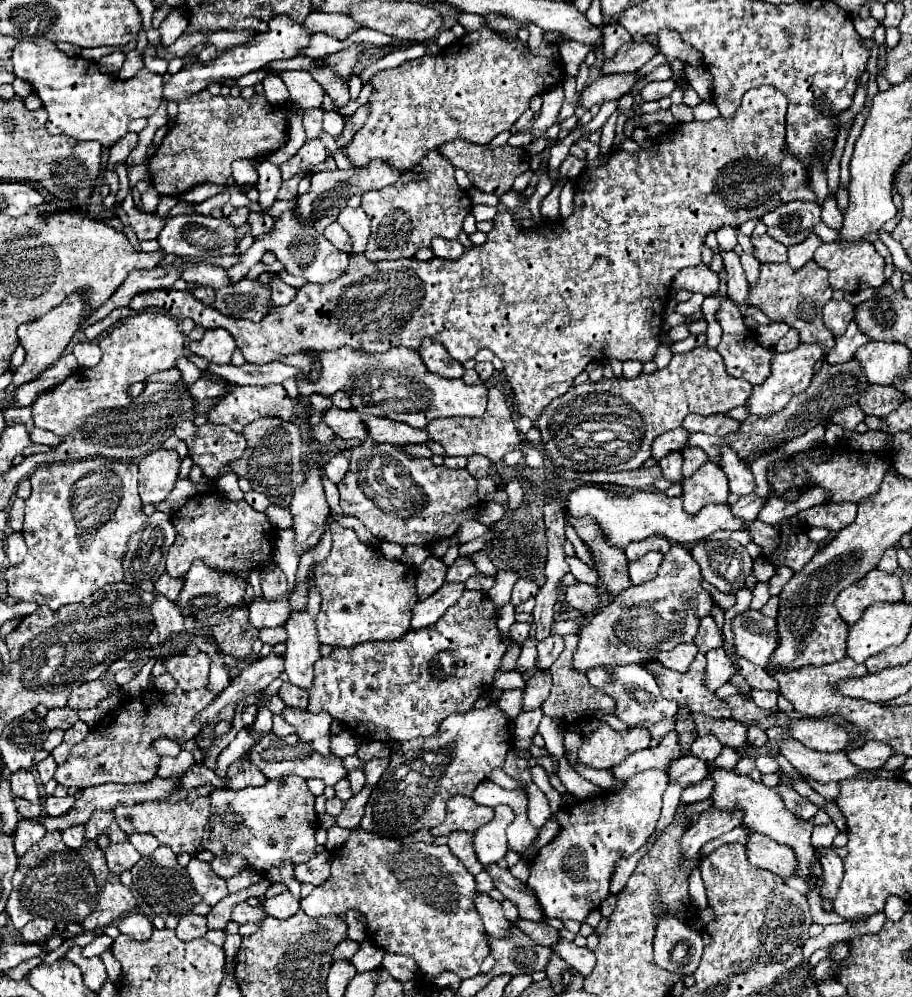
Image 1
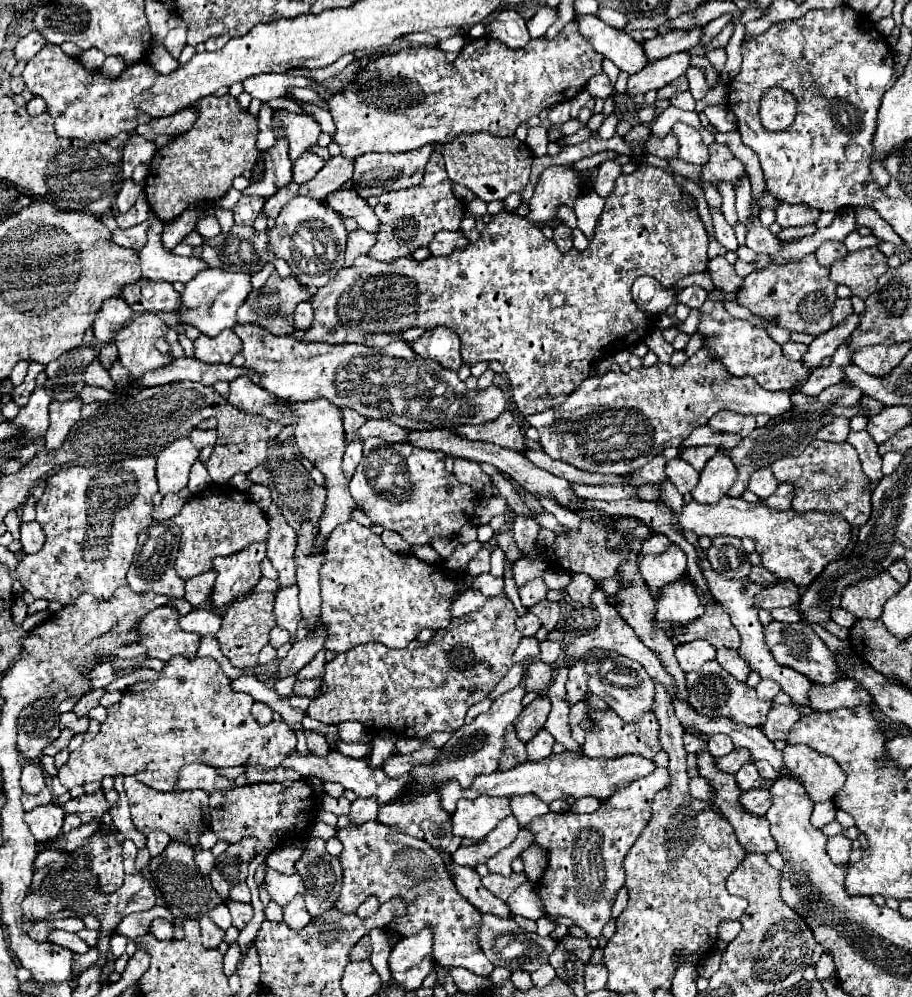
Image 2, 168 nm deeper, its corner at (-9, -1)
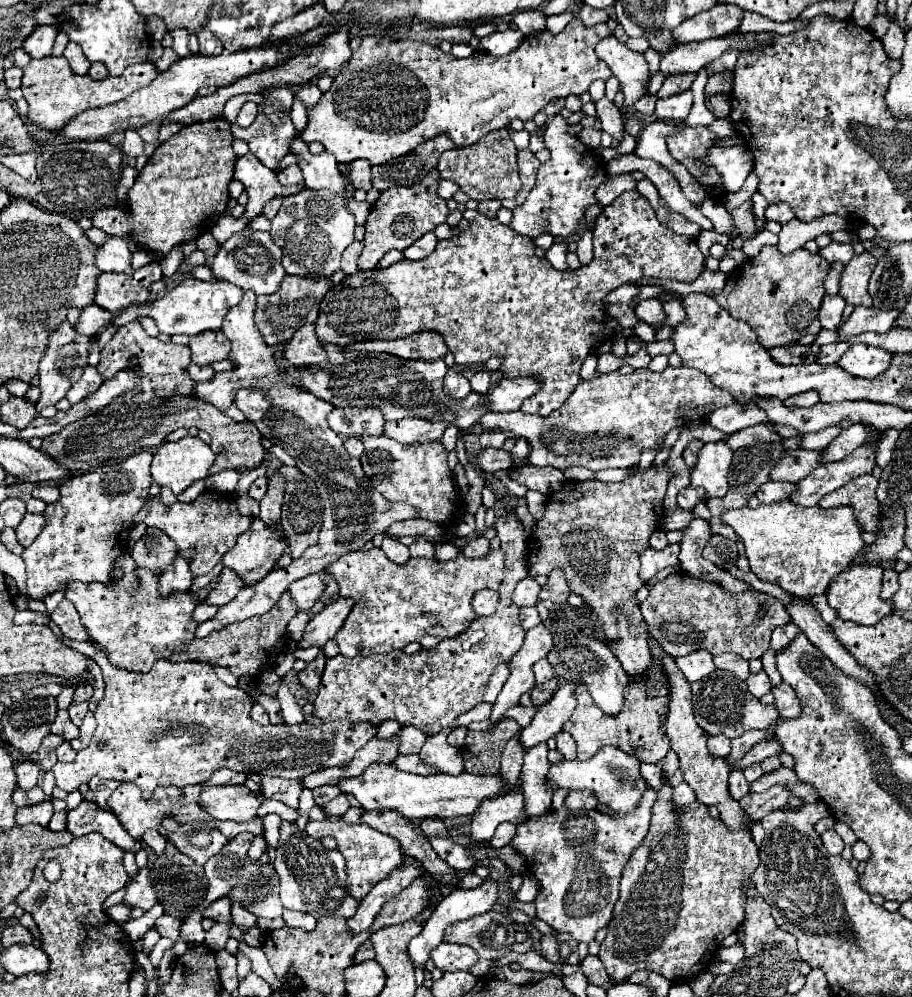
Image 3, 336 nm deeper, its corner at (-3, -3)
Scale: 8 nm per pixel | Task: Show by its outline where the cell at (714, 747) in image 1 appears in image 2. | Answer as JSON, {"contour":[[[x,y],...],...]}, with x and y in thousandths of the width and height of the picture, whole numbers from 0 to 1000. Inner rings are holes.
{"contour":[[[782,737],[775,743],[775,751],[782,759],[793,759],[793,757],[799,757],[806,749],[804,749],[804,743],[797,737]]]}

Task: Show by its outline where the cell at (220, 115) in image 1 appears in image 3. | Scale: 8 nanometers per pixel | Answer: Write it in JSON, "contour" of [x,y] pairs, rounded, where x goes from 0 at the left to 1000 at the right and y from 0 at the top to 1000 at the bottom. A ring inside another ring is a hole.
{"contour":[[[236,117],[201,127],[170,149],[139,196],[146,214],[146,238],[157,250],[181,256],[190,246],[229,232],[247,214],[249,186],[262,159],[253,143],[253,123],[247,117]]]}

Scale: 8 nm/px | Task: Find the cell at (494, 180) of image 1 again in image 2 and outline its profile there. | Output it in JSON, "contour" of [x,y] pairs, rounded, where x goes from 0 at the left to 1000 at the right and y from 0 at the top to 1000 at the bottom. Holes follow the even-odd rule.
{"contour":[[[536,133],[505,135],[499,141],[486,145],[484,155],[486,155],[492,180],[497,184],[510,186],[525,200],[534,204],[545,200],[552,202],[560,194],[571,194],[580,184],[584,153],[567,137],[541,137]]]}

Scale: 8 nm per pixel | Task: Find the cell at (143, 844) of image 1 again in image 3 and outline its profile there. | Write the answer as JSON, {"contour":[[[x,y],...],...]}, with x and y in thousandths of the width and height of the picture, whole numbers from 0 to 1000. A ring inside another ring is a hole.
{"contour":[[[161,834],[161,836],[155,840],[155,846],[157,846],[159,852],[166,852],[166,854],[170,854],[170,856],[174,858],[174,856],[181,852],[183,842],[181,842],[174,834]]]}

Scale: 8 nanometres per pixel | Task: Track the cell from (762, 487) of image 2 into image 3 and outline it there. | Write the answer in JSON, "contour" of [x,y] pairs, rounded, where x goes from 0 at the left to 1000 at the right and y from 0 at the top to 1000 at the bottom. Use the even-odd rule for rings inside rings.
{"contour":[[[841,482],[830,490],[830,501],[834,505],[848,505],[848,503],[859,503],[865,501],[865,496],[872,492],[870,484],[850,484],[850,482]]]}

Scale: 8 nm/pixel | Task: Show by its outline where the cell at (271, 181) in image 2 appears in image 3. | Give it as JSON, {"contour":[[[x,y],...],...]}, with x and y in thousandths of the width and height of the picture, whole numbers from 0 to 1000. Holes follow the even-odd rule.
{"contour":[[[297,89],[291,101],[284,105],[284,115],[277,121],[277,125],[264,128],[261,125],[253,125],[253,132],[258,139],[269,139],[275,147],[275,153],[295,170],[304,170],[308,159],[317,153],[319,137],[323,137],[323,127],[319,123],[319,105],[321,105],[321,91],[319,89]]]}

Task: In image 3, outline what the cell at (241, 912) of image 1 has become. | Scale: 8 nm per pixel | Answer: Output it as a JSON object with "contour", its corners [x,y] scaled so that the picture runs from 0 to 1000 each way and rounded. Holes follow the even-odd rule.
{"contour":[[[245,900],[245,902],[238,902],[236,906],[231,906],[231,908],[223,914],[223,920],[231,920],[231,922],[236,922],[236,924],[253,926],[255,920],[253,920],[253,904],[251,904],[251,900]]]}

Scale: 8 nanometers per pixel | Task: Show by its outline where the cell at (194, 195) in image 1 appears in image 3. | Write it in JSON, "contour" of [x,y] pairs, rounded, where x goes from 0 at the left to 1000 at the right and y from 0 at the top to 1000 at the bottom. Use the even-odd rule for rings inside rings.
{"contour":[[[192,246],[183,256],[168,254],[168,262],[177,266],[181,278],[188,278],[188,276],[196,270],[196,266],[198,266],[198,262],[201,262],[201,252],[196,250],[196,246]]]}

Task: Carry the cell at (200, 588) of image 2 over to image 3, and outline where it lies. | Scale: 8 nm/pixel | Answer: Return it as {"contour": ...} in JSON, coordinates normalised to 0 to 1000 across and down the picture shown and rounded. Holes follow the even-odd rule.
{"contour":[[[245,569],[245,573],[240,575],[238,587],[229,593],[229,597],[227,597],[227,601],[225,601],[223,605],[242,609],[242,607],[251,605],[262,593],[264,593],[264,591],[262,591],[262,581],[260,581],[249,569]]]}

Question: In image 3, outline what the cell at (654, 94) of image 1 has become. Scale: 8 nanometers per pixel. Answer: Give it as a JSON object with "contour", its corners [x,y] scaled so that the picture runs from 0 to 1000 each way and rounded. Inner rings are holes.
{"contour":[[[736,75],[736,77],[729,77],[727,87],[723,89],[720,97],[723,97],[723,99],[731,99],[731,97],[736,97],[736,95],[742,95],[742,93],[753,91],[753,89],[758,87],[758,83],[760,83],[762,77],[764,77],[764,75]]]}

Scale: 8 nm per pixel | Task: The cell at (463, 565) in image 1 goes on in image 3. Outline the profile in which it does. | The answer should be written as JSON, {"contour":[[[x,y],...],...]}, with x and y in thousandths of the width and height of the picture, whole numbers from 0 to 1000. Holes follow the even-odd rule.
{"contour":[[[523,539],[519,543],[514,543],[510,549],[508,549],[508,557],[514,559],[514,561],[525,561],[525,559],[532,559],[536,553],[536,543],[532,539]]]}

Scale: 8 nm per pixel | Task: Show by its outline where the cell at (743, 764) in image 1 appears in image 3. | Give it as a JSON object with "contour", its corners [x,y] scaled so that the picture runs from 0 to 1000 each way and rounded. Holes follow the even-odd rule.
{"contour":[[[802,773],[802,777],[799,777],[799,795],[802,795],[802,799],[813,801],[821,793],[823,793],[823,787],[815,779],[815,773]]]}

